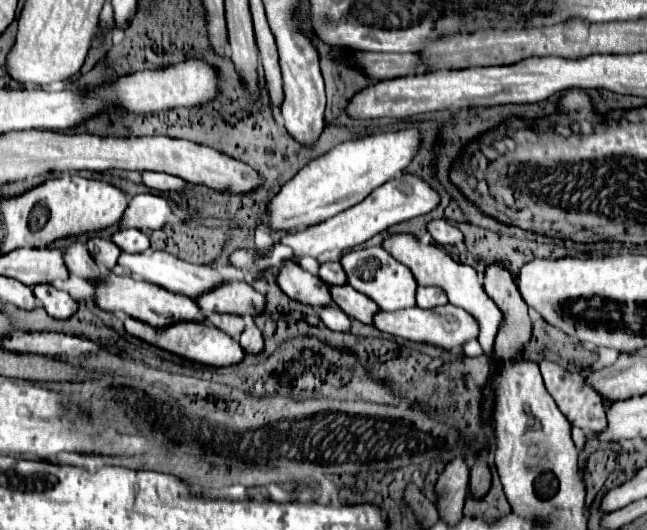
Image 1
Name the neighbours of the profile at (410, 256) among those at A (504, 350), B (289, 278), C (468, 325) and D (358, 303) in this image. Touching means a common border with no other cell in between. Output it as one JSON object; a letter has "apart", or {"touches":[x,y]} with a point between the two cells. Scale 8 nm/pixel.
{"A":{"touches":[500,312]},"B":"apart","C":{"touches":[470,314]},"D":"apart"}

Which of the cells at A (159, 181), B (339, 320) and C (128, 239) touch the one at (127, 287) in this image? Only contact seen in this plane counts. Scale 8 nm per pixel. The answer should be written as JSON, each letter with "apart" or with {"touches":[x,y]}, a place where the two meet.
{"A":"apart","B":"apart","C":"apart"}

